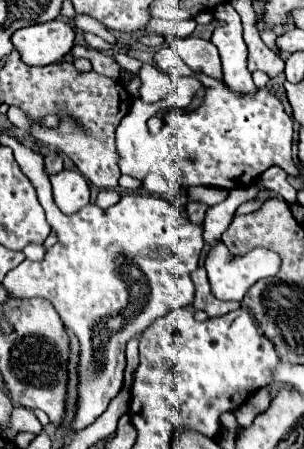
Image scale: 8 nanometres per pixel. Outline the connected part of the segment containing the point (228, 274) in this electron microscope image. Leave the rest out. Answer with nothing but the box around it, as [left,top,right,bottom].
[206,240,280,300]

